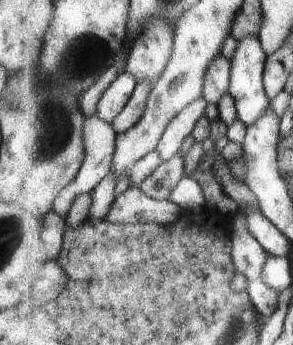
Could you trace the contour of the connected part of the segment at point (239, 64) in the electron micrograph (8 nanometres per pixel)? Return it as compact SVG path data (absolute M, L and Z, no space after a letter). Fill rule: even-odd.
M255 33L245 35L242 39L238 39L237 42L236 51L231 58L233 70L230 93L235 97L239 118L249 126L257 122L273 102L267 94L264 79L269 54L263 46L261 37Z

